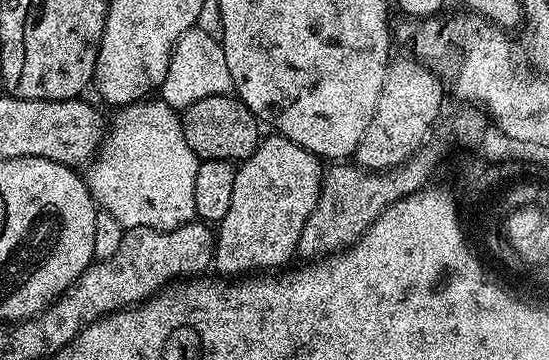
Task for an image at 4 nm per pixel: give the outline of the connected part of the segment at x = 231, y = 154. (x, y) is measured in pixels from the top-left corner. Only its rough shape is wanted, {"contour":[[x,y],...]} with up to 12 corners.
{"contour":[[234,94],[182,108],[189,149],[200,159],[242,161],[261,124]]}

